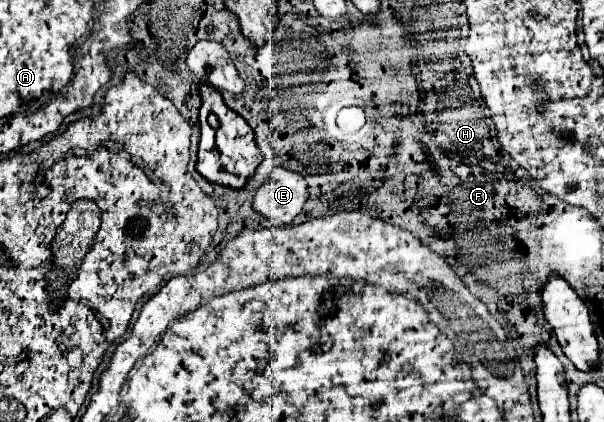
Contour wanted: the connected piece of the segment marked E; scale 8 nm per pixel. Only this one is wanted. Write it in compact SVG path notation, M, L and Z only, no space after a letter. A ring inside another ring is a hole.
M276 165L270 179L256 189L252 207L264 217L288 225L302 211L306 199L308 185L302 175Z

